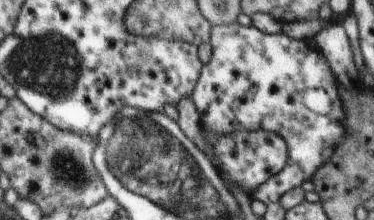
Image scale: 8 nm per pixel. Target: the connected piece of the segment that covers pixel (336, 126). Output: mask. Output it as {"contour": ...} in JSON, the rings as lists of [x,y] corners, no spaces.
{"contour":[[[236,22],[211,28],[212,57],[203,65],[198,82],[191,94],[203,127],[216,135],[236,131],[265,130],[279,134],[287,144],[288,158],[284,168],[259,184],[249,195],[264,204],[278,202],[288,190],[311,180],[326,165],[345,137],[345,112],[339,95],[336,75],[326,57],[316,45],[305,39],[292,39],[280,32],[266,34],[254,25],[246,27]]]}

